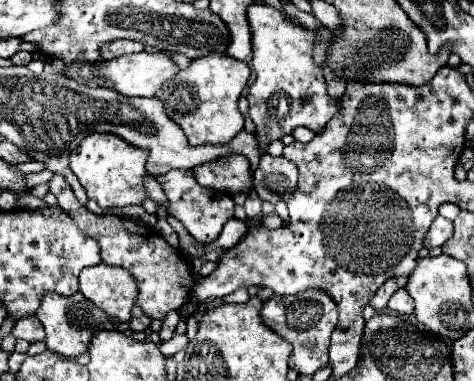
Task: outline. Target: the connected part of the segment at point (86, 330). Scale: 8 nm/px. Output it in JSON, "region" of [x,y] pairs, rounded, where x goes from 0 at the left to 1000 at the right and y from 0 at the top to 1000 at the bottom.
{"region":[[[95,766],[86,803],[74,824],[82,835],[82,845],[91,850],[95,871],[99,871],[99,913],[133,929],[133,934],[162,934],[171,924],[184,919],[188,892],[196,882],[196,861],[205,850],[217,850],[230,840],[230,829],[222,819],[213,819],[196,793],[188,793],[175,772],[154,772],[154,777],[120,777],[112,766]]]}

